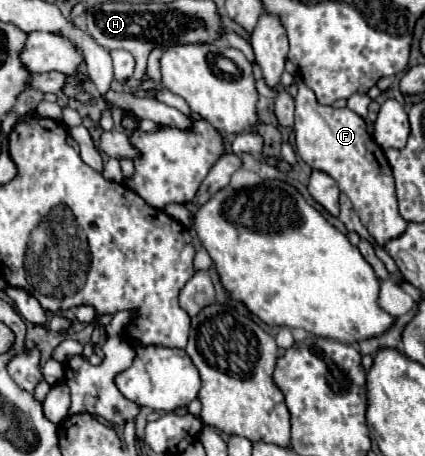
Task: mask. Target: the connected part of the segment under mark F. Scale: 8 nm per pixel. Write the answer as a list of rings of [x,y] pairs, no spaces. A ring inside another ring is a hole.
[[[303,80],[297,82],[295,96],[295,150],[311,168],[327,172],[339,184],[339,190],[351,200],[361,224],[379,246],[403,234],[407,222],[397,210],[393,172],[385,152],[367,132],[367,122],[349,108],[317,104],[315,92]]]

